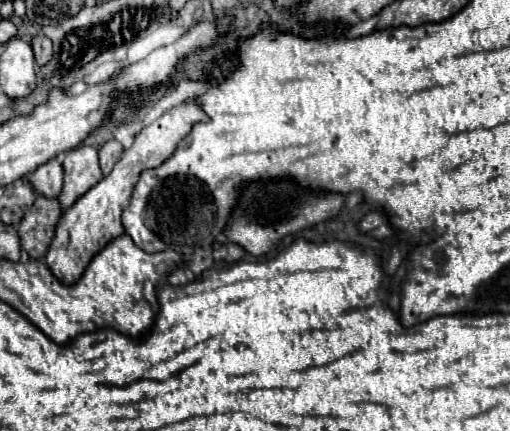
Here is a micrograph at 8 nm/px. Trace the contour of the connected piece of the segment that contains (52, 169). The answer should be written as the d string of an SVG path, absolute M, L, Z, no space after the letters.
M51 160L33 172L29 176L29 182L37 194L45 198L57 198L63 186L63 168L59 162Z

